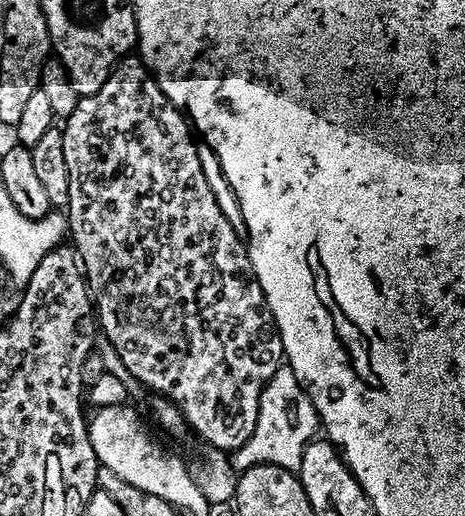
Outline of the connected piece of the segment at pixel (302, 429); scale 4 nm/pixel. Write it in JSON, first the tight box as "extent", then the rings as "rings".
{"extent":[229,365,319,473],"rings":[[[288,365],[280,366],[276,373],[272,373],[272,377],[260,393],[256,429],[252,429],[252,437],[248,437],[243,447],[237,447],[232,452],[229,456],[230,464],[238,473],[261,463],[280,465],[297,473],[302,464],[304,449],[310,444],[311,439],[315,438],[319,427],[316,409],[304,393],[300,381],[296,381],[296,373],[292,373]]]}

